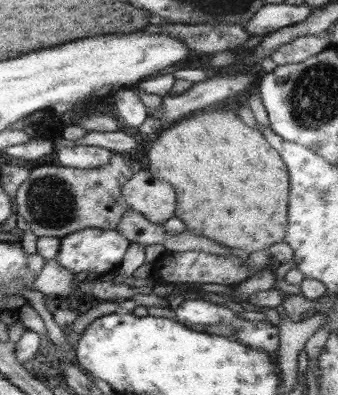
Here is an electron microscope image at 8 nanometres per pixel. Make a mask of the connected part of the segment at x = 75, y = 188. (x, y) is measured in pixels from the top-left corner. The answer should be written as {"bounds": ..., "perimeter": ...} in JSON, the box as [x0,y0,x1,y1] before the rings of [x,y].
{"bounds":[16,152,134,238],"perimeter":[[[112,152],[108,164],[96,168],[68,168],[62,165],[40,165],[31,170],[30,176],[16,191],[16,212],[22,216],[36,236],[56,236],[62,238],[82,229],[114,229],[124,211],[130,209],[124,202],[122,185],[134,174],[130,169],[130,156]]]}

